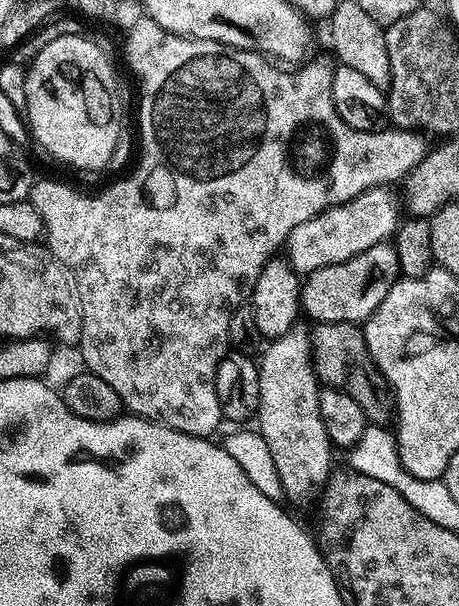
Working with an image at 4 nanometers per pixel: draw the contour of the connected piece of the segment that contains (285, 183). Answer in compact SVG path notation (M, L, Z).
M145 16L145 17L142 17L142 18L140 18L140 19L139 19L139 20L138 20L138 24L134 24L134 28L130 28L130 29L129 29L129 30L127 30L127 32L126 32L126 37L125 37L125 38L128 38L128 39L126 39L126 40L125 40L125 42L124 42L124 54L125 54L125 56L126 56L126 57L128 57L128 66L129 66L129 68L130 68L130 69L132 69L132 70L133 70L133 72L134 72L134 73L136 73L136 74L137 74L137 76L138 76L138 77L140 77L140 78L141 78L141 80L142 80L142 81L144 81L144 83L142 83L142 84L141 84L141 86L140 86L140 134L141 134L141 136L142 136L142 137L144 137L144 139L142 139L142 140L141 140L141 142L140 142L140 159L138 159L138 160L137 160L137 162L136 162L136 167L134 167L134 168L133 168L133 170L132 170L132 174L128 174L128 175L126 175L126 176L125 176L125 178L124 178L124 179L122 179L122 180L121 180L121 182L116 182L116 183L114 183L114 184L113 184L113 186L108 186L108 187L106 187L106 188L105 188L105 190L104 190L104 191L102 191L102 192L101 192L101 194L96 194L96 195L92 195L92 194L83 194L83 192L82 192L82 191L80 191L80 190L75 190L75 188L74 188L74 187L72 187L72 186L67 186L67 184L66 184L66 183L64 183L64 182L55 182L55 180L54 180L54 179L52 179L52 178L44 178L44 177L41 177L41 178L40 178L40 179L39 179L39 180L38 180L38 181L37 181L37 182L35 182L35 183L34 183L34 185L32 185L32 192L31 192L31 195L30 195L30 201L31 201L31 202L32 202L32 203L33 203L33 204L34 204L34 208L38 208L38 216L42 216L42 224L43 224L43 225L44 225L44 234L45 234L45 235L46 235L46 248L47 248L47 250L49 250L49 252L51 252L51 253L52 253L52 254L53 254L53 256L54 256L54 257L56 257L56 258L57 258L57 260L58 260L58 261L60 261L60 262L61 262L61 263L62 263L62 264L66 264L66 265L67 265L67 266L69 266L69 268L71 268L71 270L72 270L72 271L74 271L74 273L75 273L75 275L76 275L76 280L77 280L77 283L78 283L78 285L79 285L79 287L80 287L80 304L81 304L81 306L83 306L83 307L84 307L84 319L83 319L83 320L82 320L82 337L81 337L81 338L80 338L80 340L79 340L79 343L78 343L78 349L80 349L80 354L81 354L81 356L82 356L82 357L84 357L84 362L85 362L85 364L86 364L86 365L88 365L88 366L85 366L85 367L86 367L86 370L87 370L87 373L89 373L89 374L97 374L97 376L98 376L98 377L99 377L99 378L101 378L101 379L102 379L102 380L106 380L106 384L110 384L110 386L111 386L111 387L112 387L112 388L114 388L114 390L115 390L115 391L116 391L116 392L118 392L118 396L119 396L119 397L120 397L120 400L121 400L121 403L123 403L123 405L124 405L124 406L125 406L125 407L127 407L127 409L128 409L128 406L129 406L129 408L130 408L130 409L132 409L132 410L129 410L129 411L131 411L131 413L132 413L132 414L133 414L133 415L136 415L136 416L139 416L139 417L141 417L141 418L149 418L149 419L150 419L150 421L152 421L152 422L161 422L161 423L162 423L162 424L163 424L163 426L169 426L169 427L170 427L170 428L174 428L174 429L175 429L175 430L181 430L181 431L182 431L182 433L183 433L183 434L193 434L193 436L195 436L195 438L208 438L208 437L209 437L209 436L212 436L212 433L214 433L214 432L215 432L215 430L216 430L216 429L218 429L218 428L219 428L219 426L220 426L220 422L221 422L221 423L222 423L222 415L221 415L221 412L220 412L220 401L219 401L219 400L218 400L218 392L217 392L217 391L216 391L216 369L217 369L217 368L218 368L218 364L219 364L219 363L220 363L220 362L221 362L221 361L222 361L222 360L223 360L223 359L224 359L224 355L225 355L225 354L227 354L227 353L229 353L229 350L230 350L230 343L229 343L229 341L228 341L228 333L229 333L229 332L230 332L230 316L231 316L231 315L232 315L232 314L233 314L233 312L235 312L235 311L236 311L236 309L238 309L238 307L239 307L239 306L241 306L241 304L242 304L242 303L243 303L243 302L244 302L244 301L245 301L245 298L246 298L246 292L248 292L248 291L251 291L251 288L252 288L252 285L253 285L253 284L255 284L255 283L256 283L256 281L257 281L257 280L258 280L258 276L259 276L259 275L260 275L260 273L261 273L261 272L262 272L262 268L263 268L263 267L264 267L264 265L266 265L266 264L267 264L267 262L269 262L269 260L270 260L270 259L272 259L272 257L274 257L274 255L275 255L275 254L276 254L276 253L277 253L277 250L276 250L276 246L280 246L280 247L283 247L283 246L284 246L284 245L285 245L285 243L287 243L287 241L288 241L288 233L289 233L289 232L291 232L291 231L292 231L292 229L294 229L294 228L295 228L295 227L296 227L296 226L297 226L297 225L298 225L298 224L306 224L306 220L310 220L310 219L311 219L311 218L313 218L313 217L314 217L314 216L318 216L318 215L319 215L319 214L320 214L320 213L321 213L321 212L322 212L322 211L323 211L323 210L327 210L327 209L328 209L328 207L330 207L330 206L337 206L337 205L338 205L338 204L342 204L342 203L343 203L343 202L348 202L348 201L349 201L349 200L351 200L351 198L356 198L356 197L358 197L358 195L359 195L359 194L360 194L360 193L361 193L361 192L363 192L363 191L364 191L364 190L370 190L370 189L373 189L373 188L380 188L380 187L383 187L383 186L384 186L384 185L385 185L385 184L392 184L392 183L388 183L388 182L396 182L396 181L397 181L397 182L396 182L396 183L399 183L399 182L400 182L400 181L401 181L401 180L403 180L403 179L405 179L405 178L407 178L407 177L408 177L408 174L409 174L409 172L411 172L411 170L412 170L412 169L414 169L414 167L415 167L415 166L417 166L417 165L418 165L418 163L419 163L419 162L421 162L421 160L423 160L423 159L424 159L424 155L425 155L425 153L426 153L426 145L425 145L425 146L424 146L424 138L425 138L425 135L424 135L424 134L423 134L423 133L420 133L420 132L417 132L417 131L414 131L414 130L401 130L401 129L399 129L399 128L380 128L380 129L377 129L377 130L375 130L375 129L371 129L371 130L359 130L359 128L358 128L358 127L356 127L356 126L354 126L354 125L352 125L352 123L351 123L351 122L349 122L349 121L348 121L348 119L347 119L347 117L345 117L345 115L344 115L344 114L343 114L343 113L342 113L342 110L341 110L341 107L340 107L340 106L339 106L339 105L338 105L338 103L336 103L336 101L335 101L335 100L334 100L334 96L333 96L333 95L332 95L332 72L333 72L333 67L332 67L332 66L331 66L331 65L329 65L329 66L327 66L327 64L326 64L326 63L324 63L324 62L308 62L308 63L306 63L306 64L305 64L305 66L304 66L304 67L302 67L302 68L301 68L301 70L300 70L300 71L298 71L298 72L297 72L297 74L296 74L296 75L292 75L292 74L287 74L287 72L286 72L286 71L284 71L284 70L279 70L279 68L278 68L278 67L276 67L276 66L271 66L271 64L270 64L270 63L268 63L268 62L271 62L271 61L269 61L269 59L268 59L268 58L267 58L267 57L265 57L265 55L264 55L264 54L262 54L262 53L260 53L260 52L257 52L257 51L255 51L255 50L243 50L243 49L242 49L242 48L238 48L238 47L237 47L237 46L227 46L227 45L226 45L226 44L222 44L222 43L221 43L221 42L219 42L219 41L218 41L218 40L206 40L206 39L205 39L205 38L188 38L188 37L186 37L186 35L184 35L184 34L175 34L175 33L174 33L174 32L170 32L170 31L169 31L169 30L167 30L167 29L166 29L166 28L162 28L162 27L161 27L161 26L160 26L160 25L159 25L159 24L157 24L157 23L156 23L156 22L155 22L155 20L154 20L154 19L153 19L153 18L149 18L149 17L147 17L147 16Z

